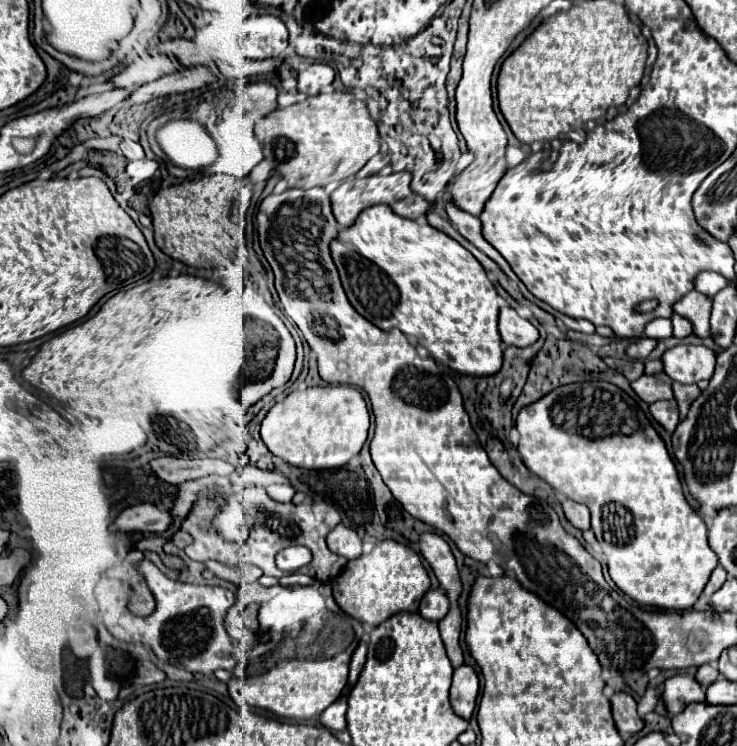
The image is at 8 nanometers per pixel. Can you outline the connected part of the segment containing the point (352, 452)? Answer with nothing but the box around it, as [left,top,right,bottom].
[262,385,370,469]

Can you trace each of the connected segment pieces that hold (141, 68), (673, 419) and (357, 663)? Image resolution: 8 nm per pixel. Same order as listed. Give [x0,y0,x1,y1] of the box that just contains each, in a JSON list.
[[108,55,178,91],[650,399,678,433],[348,643,366,685]]

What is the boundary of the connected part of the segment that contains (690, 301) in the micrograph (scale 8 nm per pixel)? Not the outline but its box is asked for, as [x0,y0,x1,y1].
[674,291,712,339]

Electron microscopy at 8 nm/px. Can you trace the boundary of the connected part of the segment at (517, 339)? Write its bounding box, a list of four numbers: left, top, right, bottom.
[500,307,538,347]

